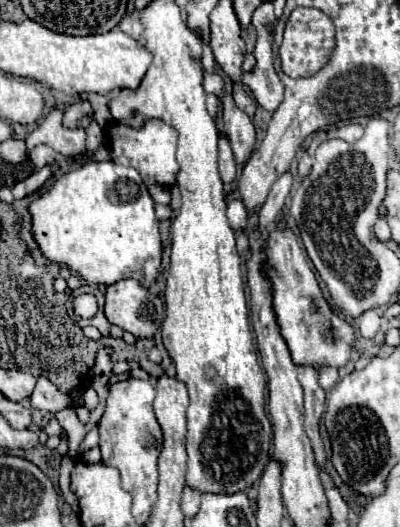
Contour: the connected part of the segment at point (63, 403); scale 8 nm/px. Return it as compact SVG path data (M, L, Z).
M39 377L39 385L35 385L35 393L29 399L31 399L33 407L39 409L39 411L49 411L49 413L55 415L63 409L73 409L75 407L75 413L83 423L89 419L89 409L83 403L73 399L69 393L61 393L45 377Z

